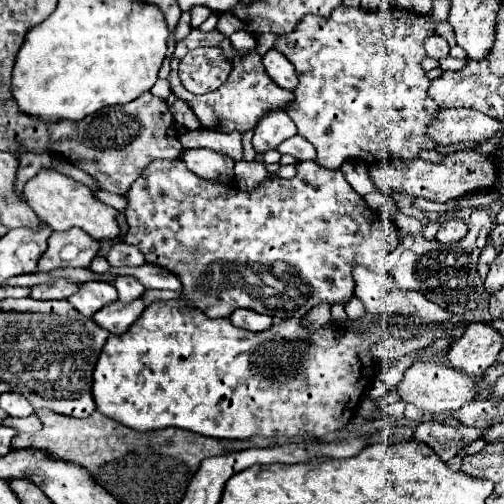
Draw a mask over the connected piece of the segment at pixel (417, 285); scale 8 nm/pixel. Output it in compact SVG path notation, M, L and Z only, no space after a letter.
M481 208L473 210L469 218L469 232L461 242L455 244L439 244L437 240L425 240L421 234L411 236L405 234L399 238L399 246L389 254L387 270L393 274L395 282L403 290L417 290L427 300L435 302L443 310L463 316L467 312L477 310L481 304L481 298L485 294L483 280L477 274L477 260L487 244L487 236L493 230L495 222L489 214L485 214Z

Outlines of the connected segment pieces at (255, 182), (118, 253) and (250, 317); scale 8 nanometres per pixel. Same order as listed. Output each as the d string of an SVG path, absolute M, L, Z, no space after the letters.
M259 160L235 164L235 186L243 192L253 192L265 178L265 164Z
M115 242L107 254L107 262L111 266L141 266L143 254L125 242Z
M235 310L235 314L231 314L229 320L235 326L251 330L251 332L263 332L263 330L269 330L273 326L273 318L257 314L253 310Z

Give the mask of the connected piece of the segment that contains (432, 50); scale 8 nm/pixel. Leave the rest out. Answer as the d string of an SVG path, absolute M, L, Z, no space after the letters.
M431 34L427 40L425 40L425 50L427 50L427 56L439 60L439 58L445 58L449 54L449 44L443 36L439 34Z

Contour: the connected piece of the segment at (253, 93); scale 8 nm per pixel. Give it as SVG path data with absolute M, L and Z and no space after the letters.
M193 28L189 32L189 36L183 38L183 40L179 40L177 46L175 46L170 63L169 82L171 82L171 92L175 92L179 98L183 98L183 100L189 102L189 106L193 108L193 112L197 114L199 122L205 128L217 128L217 130L223 130L223 132L231 132L231 130L247 132L247 130L253 130L257 126L257 122L265 114L269 114L273 110L285 110L295 100L295 96L291 94L291 90L283 90L275 82L271 82L271 78L267 78L267 72L263 70L263 64L261 64L261 56L255 50L249 52L247 56L239 56L239 60L235 60L235 70L229 74L229 80L225 80L225 84L219 90L203 94L203 96L195 96L191 92L187 92L183 88L183 84L179 82L179 65L177 65L177 62L189 50L199 48L203 44L229 44L229 38L223 38L223 34L219 34L217 30L213 30L213 32L201 32L197 28Z

